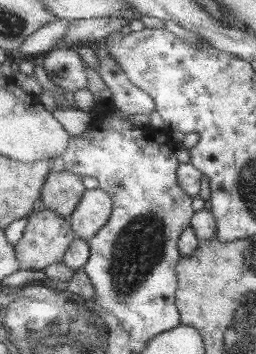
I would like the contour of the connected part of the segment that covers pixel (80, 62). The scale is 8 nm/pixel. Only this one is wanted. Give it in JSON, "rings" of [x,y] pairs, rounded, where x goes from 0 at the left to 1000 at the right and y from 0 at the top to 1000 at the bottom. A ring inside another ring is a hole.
{"rings":[[[297,136],[215,138],[172,161],[172,172],[215,240],[285,263],[348,246],[344,181]]]}

